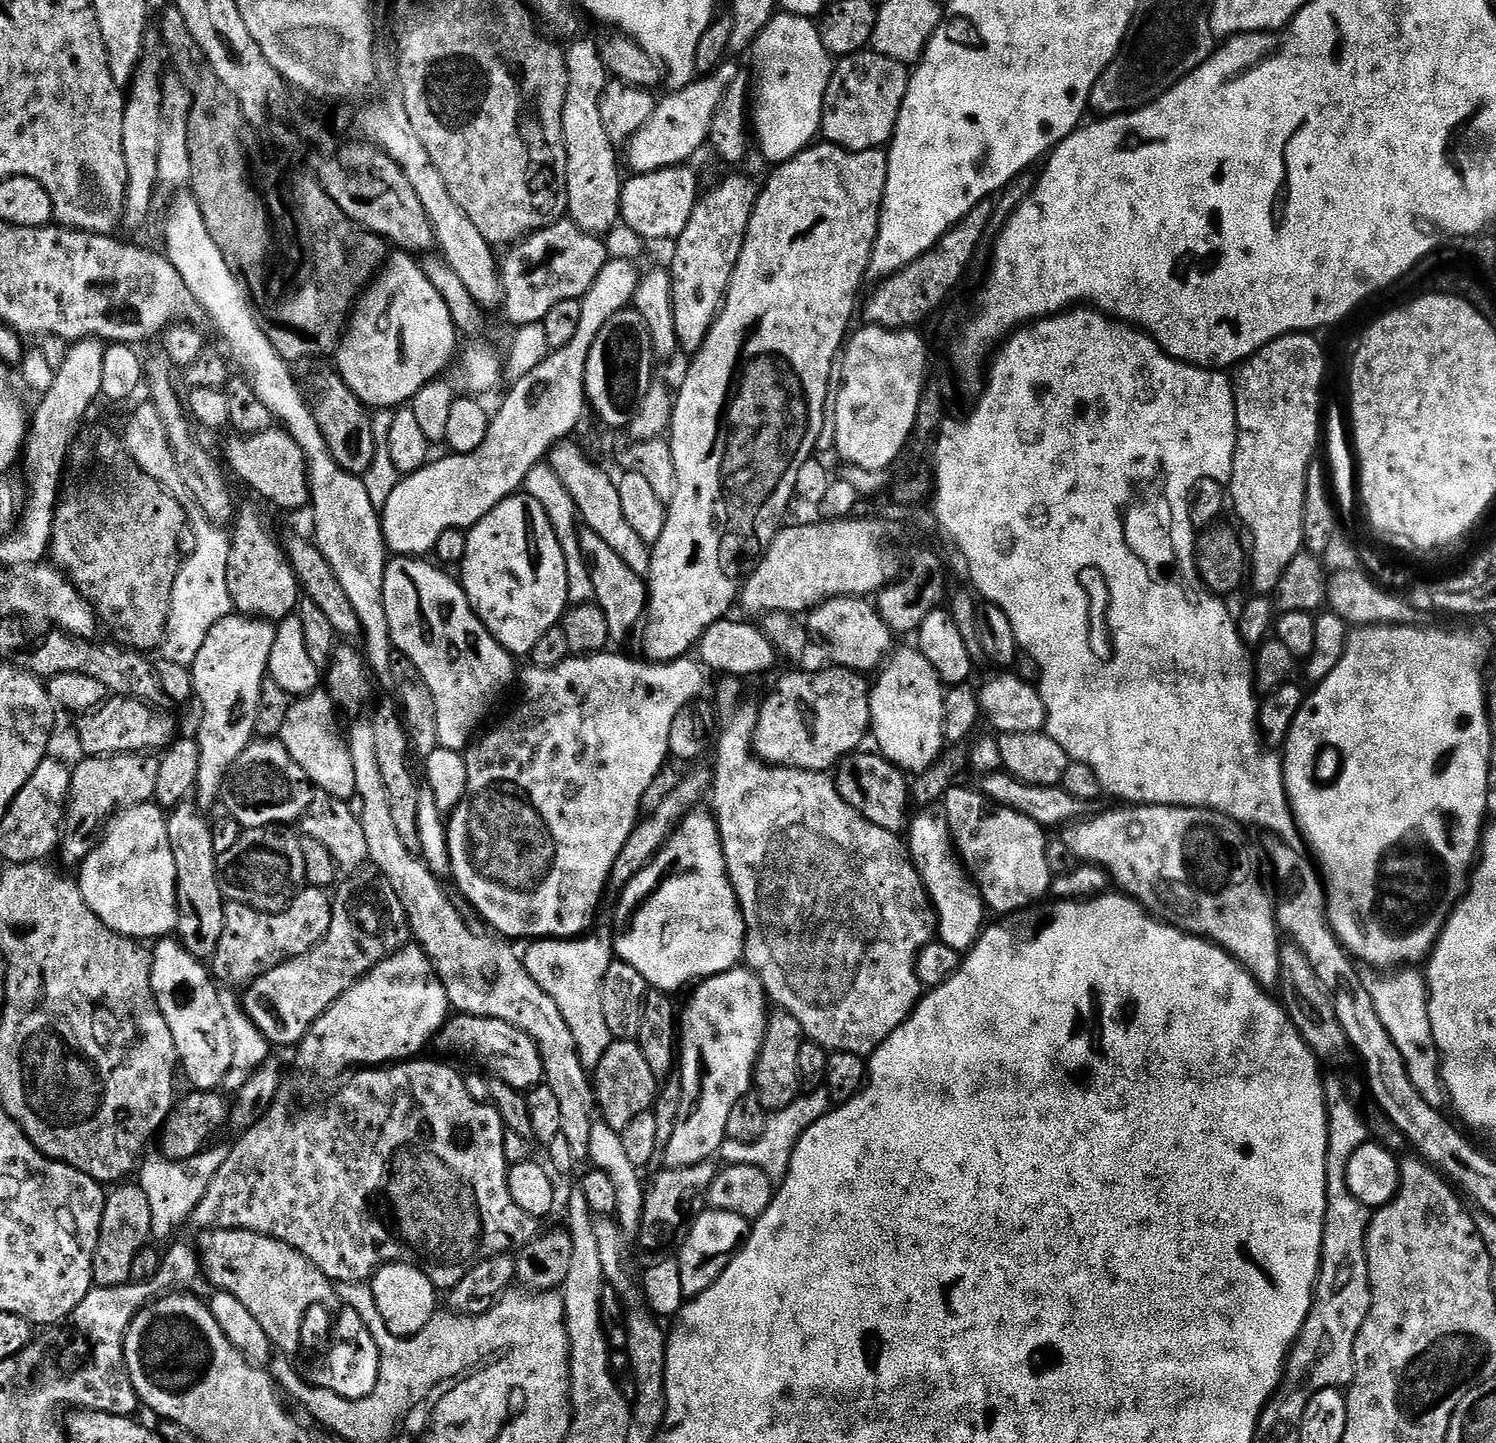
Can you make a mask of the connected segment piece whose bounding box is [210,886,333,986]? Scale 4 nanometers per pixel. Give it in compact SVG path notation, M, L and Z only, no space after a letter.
M305 886L280 912L259 912L245 904L225 903L222 938L218 938L216 953L210 958L210 971L213 977L224 986L234 986L230 984L247 986L262 974L274 970L276 964L282 964L285 960L293 960L295 956L306 954L315 944L319 944L330 930L332 901L333 897L325 889Z

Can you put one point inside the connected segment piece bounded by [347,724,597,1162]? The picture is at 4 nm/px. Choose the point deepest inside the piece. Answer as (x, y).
(483, 976)

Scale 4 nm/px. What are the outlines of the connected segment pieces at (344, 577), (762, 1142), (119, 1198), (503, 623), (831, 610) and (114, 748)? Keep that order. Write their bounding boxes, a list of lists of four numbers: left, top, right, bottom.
[[163,194,394,677],[719,1091,830,1182],[92,1182,152,1290],[458,494,569,657],[806,596,894,674],[76,696,178,757]]

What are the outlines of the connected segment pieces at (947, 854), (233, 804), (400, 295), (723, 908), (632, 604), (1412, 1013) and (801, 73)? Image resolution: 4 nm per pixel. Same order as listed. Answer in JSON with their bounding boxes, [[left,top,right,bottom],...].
[[906,806,986,953],[220,738,314,829],[334,250,458,410],[614,806,744,994],[579,527,648,642],[1364,966,1446,1109],[750,11,834,166]]

